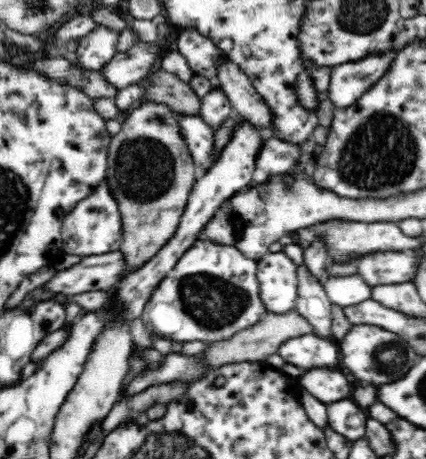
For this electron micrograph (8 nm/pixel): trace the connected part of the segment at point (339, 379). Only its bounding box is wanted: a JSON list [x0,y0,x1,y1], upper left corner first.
[298,369,351,406]

